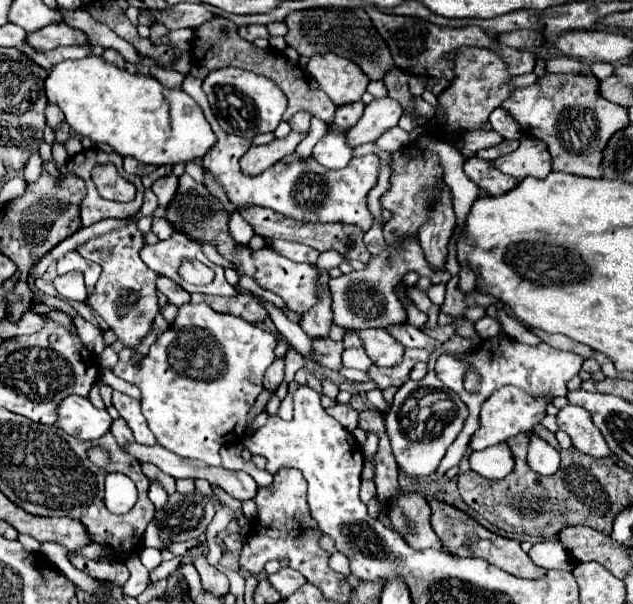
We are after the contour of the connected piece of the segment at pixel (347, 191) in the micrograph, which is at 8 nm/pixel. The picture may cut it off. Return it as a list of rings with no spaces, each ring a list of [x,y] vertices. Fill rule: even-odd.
[[[186,76],[182,90],[198,102],[198,106],[202,108],[206,120],[210,122],[210,126],[218,138],[214,148],[210,148],[210,152],[204,156],[204,168],[210,170],[218,178],[218,182],[224,186],[228,198],[232,200],[232,204],[236,208],[251,205],[264,206],[264,208],[276,210],[276,212],[284,214],[286,218],[292,218],[298,222],[341,222],[354,224],[362,228],[364,232],[370,229],[372,216],[368,214],[368,208],[366,208],[366,196],[376,186],[376,178],[378,178],[378,156],[376,154],[352,158],[350,164],[342,170],[322,168],[312,156],[298,160],[298,158],[294,158],[294,154],[290,154],[290,156],[284,156],[284,160],[278,160],[266,172],[262,172],[258,176],[246,176],[246,174],[242,174],[242,170],[238,166],[240,156],[244,154],[244,138],[226,134],[218,126],[218,122],[208,106],[206,94],[202,90],[202,80]]]

